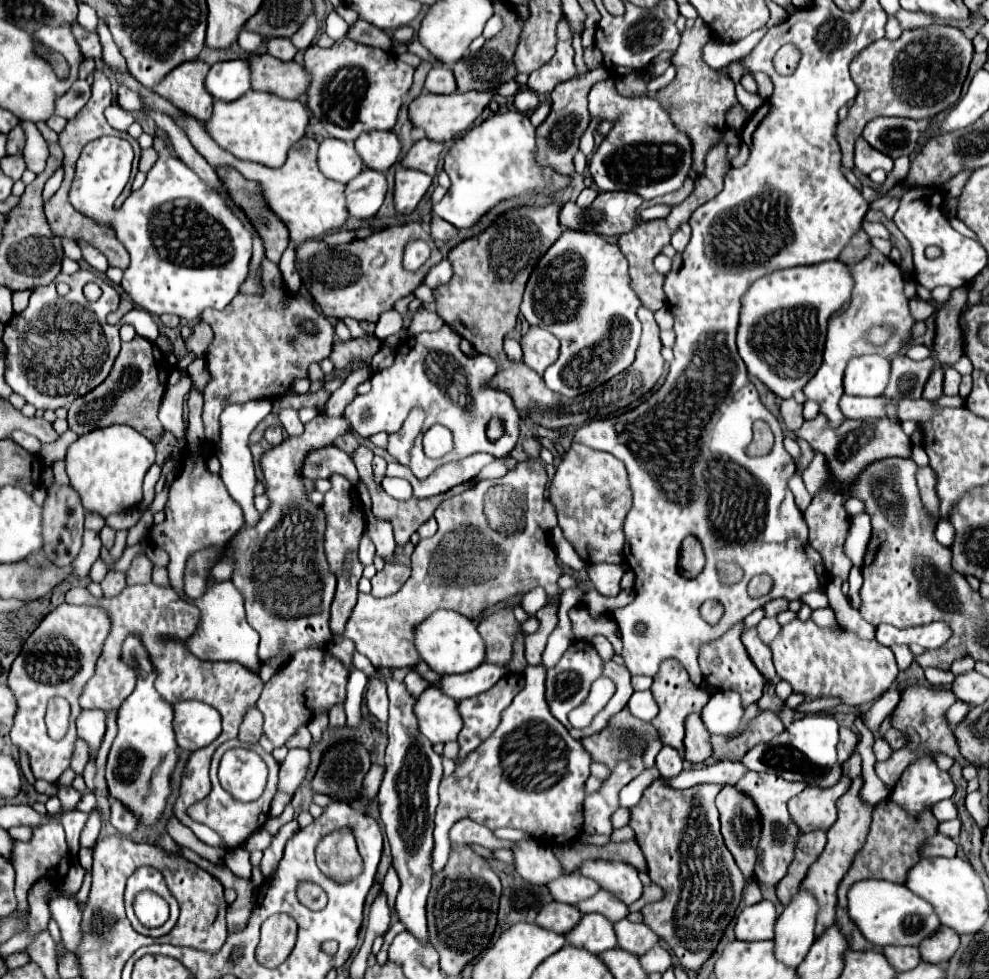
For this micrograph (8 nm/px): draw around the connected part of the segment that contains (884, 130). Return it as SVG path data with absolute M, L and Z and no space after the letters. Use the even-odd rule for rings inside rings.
M877 117L865 125L863 139L877 151L889 155L891 159L897 159L915 151L917 141L927 127L927 119L913 121L901 117Z

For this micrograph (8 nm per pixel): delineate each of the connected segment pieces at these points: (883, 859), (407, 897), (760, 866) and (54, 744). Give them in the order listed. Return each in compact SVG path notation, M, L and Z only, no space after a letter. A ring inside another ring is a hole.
M885 799L877 805L877 809L873 809L873 821L869 827L869 835L865 845L861 847L861 851L857 853L847 877L843 877L843 881L839 883L839 903L837 903L837 923L841 925L841 931L847 935L849 947L853 951L867 951L867 949L875 949L873 943L865 941L865 937L861 935L861 931L857 929L857 925L851 921L851 917L847 917L845 911L845 897L847 891L853 883L863 881L863 879L885 879L891 883L905 883L907 881L907 873L911 867L917 865L919 861L919 847L921 843L935 833L937 819L931 813L925 813L919 821L911 821L903 809L899 809L899 805L895 805L891 799Z
M379 675L379 679L385 681L387 685L387 693L389 693L389 721L387 721L387 733L389 733L389 745L387 745L387 753L385 753L385 765L387 765L387 773L383 777L381 789L379 789L379 813L381 813L381 821L385 825L387 831L387 839L391 845L391 853L393 853L393 865L399 873L401 879L401 889L397 895L397 903L395 909L399 913L399 919L405 923L407 931L413 933L419 939L427 939L427 919L425 919L425 899L431 887L431 851L433 851L433 817L435 817L435 809L439 803L437 797L437 789L439 789L439 781L443 777L443 765L441 765L441 757L433 751L431 741L427 741L427 737L423 737L419 733L419 725L417 725L417 717L415 717L415 697L405 689L403 681L397 679L387 679L383 675Z
M747 771L737 783L735 789L741 791L743 795L751 797L751 801L757 807L759 821L761 821L761 839L757 845L757 865L755 865L755 879L761 885L775 887L777 881L781 881L787 873L789 863L795 859L795 849L797 841L801 835L801 829L791 821L791 813L787 809L787 801L801 793L805 789L803 783L789 783L779 775L769 775L769 773L755 773Z
M63 603L39 623L39 627L29 635L29 639L23 643L21 653L13 661L9 687L17 697L19 709L15 715L15 725L11 729L11 743L29 755L31 771L37 779L55 783L57 777L71 765L77 741L75 719L81 713L79 695L85 683L95 673L95 665L99 661L99 653L103 651L103 641L107 639L109 627L111 619L105 609ZM53 697L67 697L71 705L71 727L63 741L51 741L47 737L43 721L47 701Z

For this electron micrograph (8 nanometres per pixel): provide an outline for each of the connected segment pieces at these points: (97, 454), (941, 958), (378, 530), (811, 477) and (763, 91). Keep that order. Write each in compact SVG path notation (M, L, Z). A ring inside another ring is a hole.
M111 425L81 435L67 449L67 475L77 489L83 507L101 517L121 513L141 501L143 477L155 463L153 443L129 425Z
M943 925L929 939L921 941L919 951L921 951L923 961L947 963L955 955L955 951L959 949L959 945L961 945L959 933L955 933L951 927Z
M373 515L367 517L367 529L365 533L373 539L375 547L377 547L377 553L383 557L383 559L389 559L395 551L395 539L393 539L393 529L391 529L391 523L387 521L381 521Z
M815 451L815 457L811 461L811 465L801 473L807 491L813 496L817 494L819 489L825 487L825 483L829 481L829 471L827 471L827 463L825 457L821 453Z
M753 73L753 77L755 77L757 85L759 85L759 95L763 99L769 99L771 93L773 93L773 81L771 81L771 77L767 73Z

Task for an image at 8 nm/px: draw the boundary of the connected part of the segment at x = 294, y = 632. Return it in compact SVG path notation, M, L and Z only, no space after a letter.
M321 411L313 421L305 423L301 435L287 437L281 445L265 451L259 463L269 509L261 513L255 529L243 527L231 543L197 551L187 561L183 589L189 599L199 599L205 593L211 567L225 557L233 559L235 569L231 573L231 583L243 595L247 621L261 637L261 661L283 653L295 655L299 649L309 647L323 649L333 639L329 631L329 607L335 593L335 573L327 567L327 557L323 553L325 517L323 507L307 499L301 467L307 453L335 443L335 439L347 431L351 431L351 423L345 417L329 417Z

